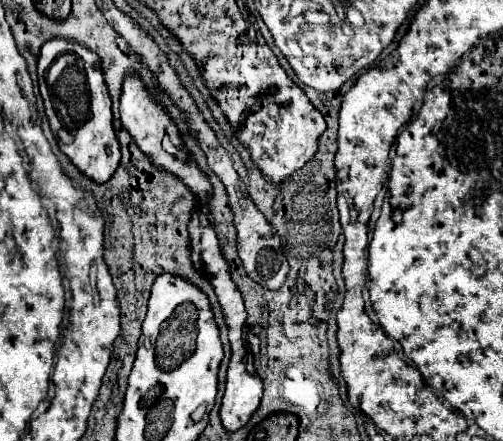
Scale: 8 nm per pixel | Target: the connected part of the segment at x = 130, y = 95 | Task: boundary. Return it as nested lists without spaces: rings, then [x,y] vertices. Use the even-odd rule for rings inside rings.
[[[124,78],[122,96],[120,96],[120,120],[126,126],[126,130],[132,134],[132,138],[136,140],[136,144],[140,146],[140,150],[146,152],[146,154],[150,154],[152,162],[158,168],[176,174],[186,186],[190,186],[190,190],[194,194],[202,194],[204,190],[212,190],[210,178],[198,168],[198,164],[184,162],[176,154],[170,154],[170,152],[164,150],[164,146],[162,146],[162,132],[166,132],[166,130],[178,130],[178,128],[176,128],[174,120],[168,116],[168,110],[160,102],[156,102],[154,98],[150,98],[150,90],[146,90],[146,84],[142,82],[142,78]]]

